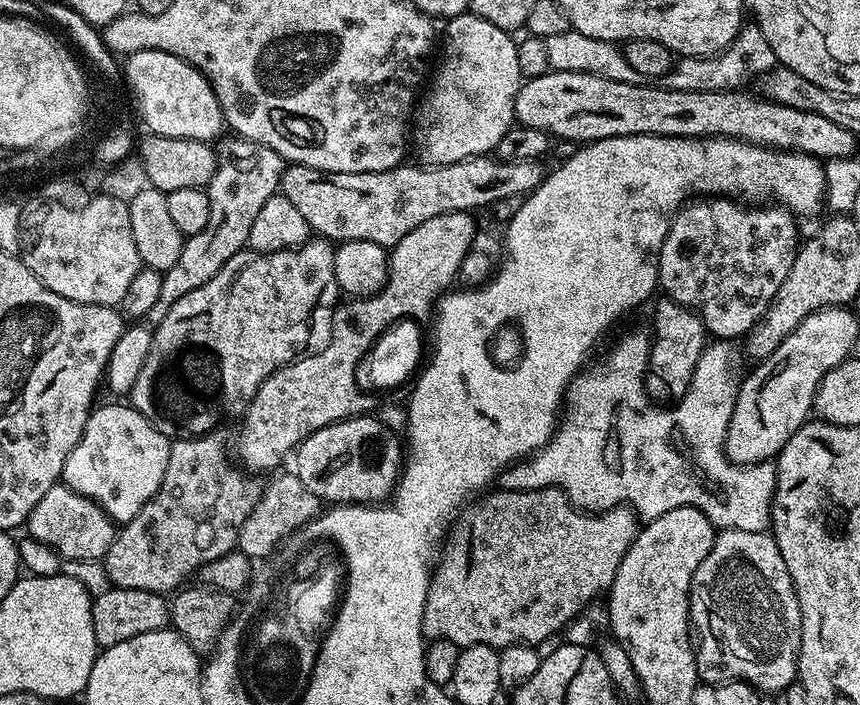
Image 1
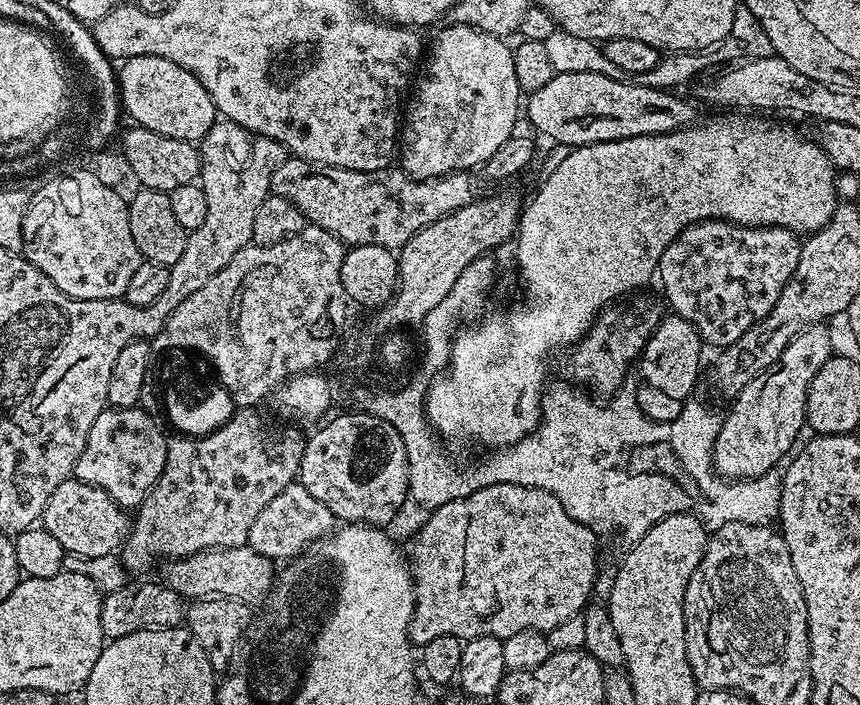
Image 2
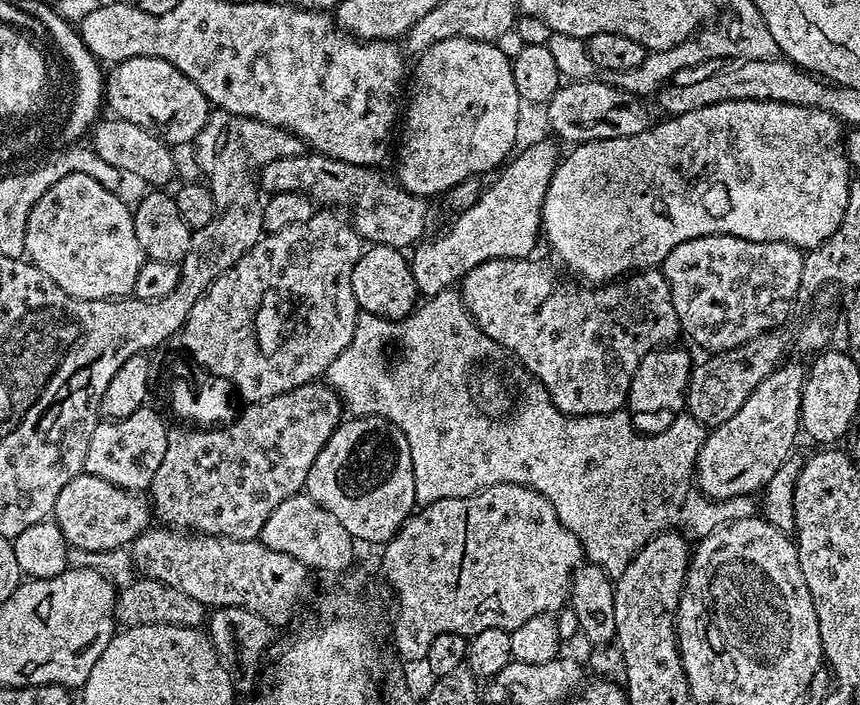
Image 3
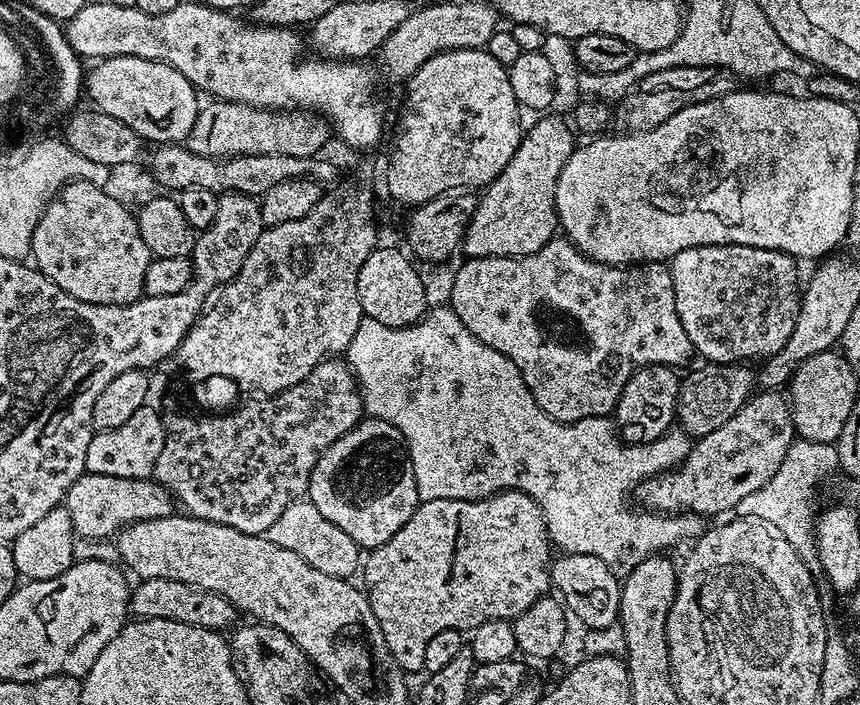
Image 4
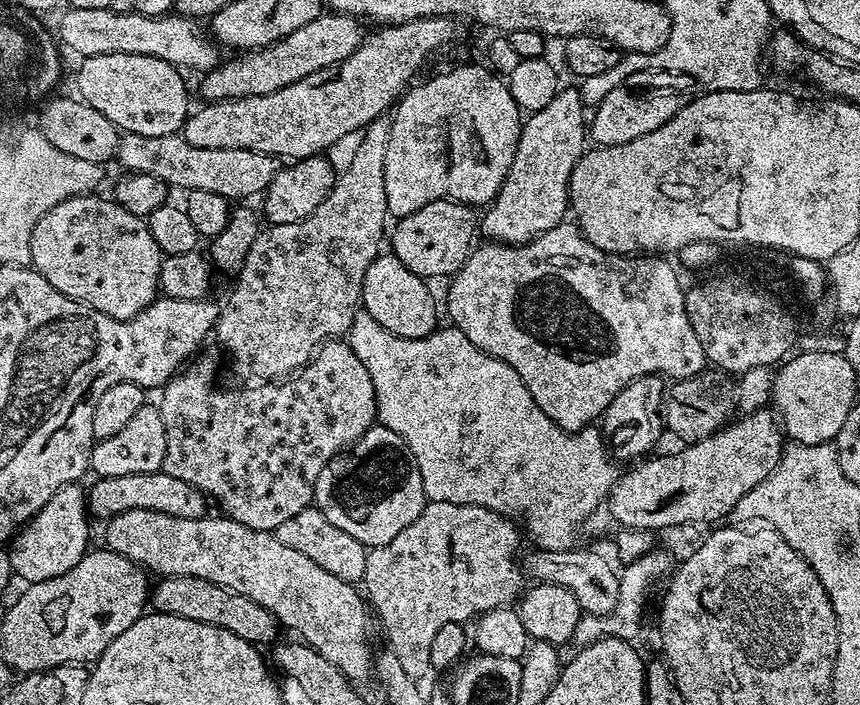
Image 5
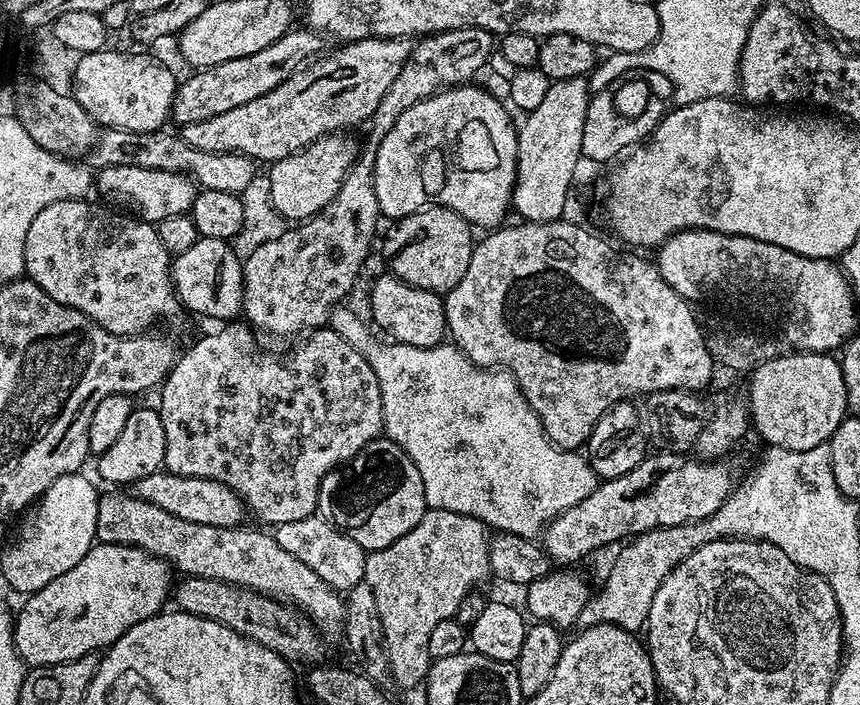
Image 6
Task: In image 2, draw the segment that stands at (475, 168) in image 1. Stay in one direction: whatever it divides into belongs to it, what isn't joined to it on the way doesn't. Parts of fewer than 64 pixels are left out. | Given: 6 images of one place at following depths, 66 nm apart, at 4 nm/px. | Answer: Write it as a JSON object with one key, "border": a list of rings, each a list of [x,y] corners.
{"border":[[[289,155],[274,170],[270,192],[286,198],[286,202],[294,202],[308,224],[330,230],[345,245],[399,250],[418,230],[477,199],[476,180],[472,176],[475,175],[471,171],[451,172],[433,180],[416,180],[399,166],[363,172]]]}

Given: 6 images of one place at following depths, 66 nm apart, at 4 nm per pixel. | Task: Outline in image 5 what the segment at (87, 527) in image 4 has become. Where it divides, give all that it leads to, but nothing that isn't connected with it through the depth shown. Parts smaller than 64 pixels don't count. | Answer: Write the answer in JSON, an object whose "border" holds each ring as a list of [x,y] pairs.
{"border":[[[163,470],[150,474],[118,474],[93,479],[92,489],[86,492],[86,507],[100,522],[107,522],[114,514],[122,510],[158,510],[158,514],[170,514],[174,518],[194,518],[205,515],[210,504],[204,493],[188,482],[170,478]]]}

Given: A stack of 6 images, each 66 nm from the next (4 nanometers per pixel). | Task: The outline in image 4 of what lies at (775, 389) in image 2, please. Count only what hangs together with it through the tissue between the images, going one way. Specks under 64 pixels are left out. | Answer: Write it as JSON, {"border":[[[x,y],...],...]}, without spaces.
{"border":[[[757,391],[730,422],[699,437],[680,467],[643,480],[634,496],[640,499],[641,509],[661,514],[695,512],[697,516],[711,518],[731,508],[739,509],[742,498],[754,494],[754,490],[762,490],[778,474],[778,466],[782,466],[782,458],[786,458],[793,439],[792,410],[785,393]]]}

